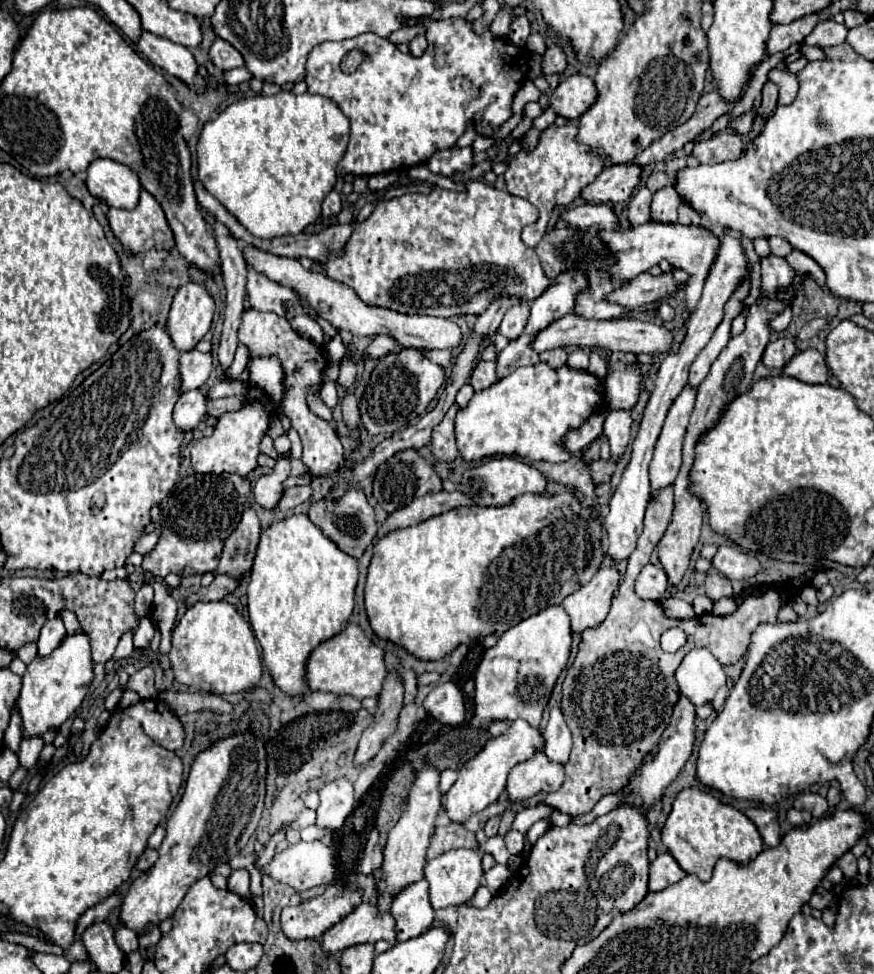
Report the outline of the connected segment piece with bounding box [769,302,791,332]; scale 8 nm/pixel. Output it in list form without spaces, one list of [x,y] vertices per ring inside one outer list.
[[[787,302],[785,304],[785,308],[783,308],[783,312],[779,312],[779,314],[775,314],[775,318],[771,318],[771,328],[775,328],[777,332],[783,332],[787,326],[789,326],[789,322],[791,322],[791,302]]]

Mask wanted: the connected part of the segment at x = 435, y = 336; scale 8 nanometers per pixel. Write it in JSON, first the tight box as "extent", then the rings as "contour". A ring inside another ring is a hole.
{"extent":[243,244,461,348],"contour":[[[247,244],[243,248],[243,258],[245,262],[255,268],[257,272],[265,274],[269,280],[279,282],[283,286],[289,286],[293,290],[297,290],[301,296],[307,298],[307,302],[311,304],[311,308],[327,322],[331,322],[333,326],[337,326],[339,330],[347,330],[355,336],[377,336],[377,334],[389,334],[393,336],[401,346],[405,348],[453,348],[461,342],[461,330],[457,324],[453,324],[447,318],[435,318],[435,316],[409,316],[409,314],[401,314],[389,308],[381,308],[381,306],[371,306],[365,304],[349,286],[345,286],[343,282],[331,280],[329,276],[321,274],[321,272],[313,272],[301,266],[299,260],[295,258],[285,258],[285,256],[275,256],[271,252],[259,250],[251,244]]]}

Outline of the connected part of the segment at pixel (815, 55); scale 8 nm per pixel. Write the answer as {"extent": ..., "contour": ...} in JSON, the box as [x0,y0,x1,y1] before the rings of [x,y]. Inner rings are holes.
{"extent":[799,42,825,60],"contour":[[[805,42],[799,44],[799,52],[801,52],[803,58],[807,58],[807,60],[821,60],[821,58],[825,58],[823,50],[819,50],[817,46],[807,46]]]}

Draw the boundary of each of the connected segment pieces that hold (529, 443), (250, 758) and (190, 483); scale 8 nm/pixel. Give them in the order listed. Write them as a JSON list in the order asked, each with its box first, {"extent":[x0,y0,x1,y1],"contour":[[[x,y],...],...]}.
[{"extent":[455,362,605,462],"contour":[[[545,362],[537,366],[517,368],[511,376],[495,382],[493,386],[475,392],[465,408],[461,408],[455,416],[455,442],[459,456],[465,462],[475,462],[489,456],[519,456],[527,460],[547,460],[547,462],[565,462],[571,454],[563,448],[561,440],[567,430],[577,428],[589,414],[605,408],[605,398],[601,390],[601,382],[589,372],[577,372],[569,366],[561,366],[559,370],[551,370]]]},{"extent":[119,734,267,936],"contour":[[[253,734],[223,738],[195,758],[189,778],[185,782],[185,792],[177,808],[173,810],[171,818],[167,820],[165,826],[167,836],[161,842],[159,860],[129,886],[129,892],[121,904],[119,918],[123,926],[137,932],[137,936],[147,934],[153,926],[159,926],[159,922],[173,916],[175,908],[181,904],[185,892],[193,882],[205,878],[213,866],[229,862],[233,856],[241,852],[241,848],[249,842],[261,820],[263,798],[265,798],[265,774],[267,774],[265,748]]]},{"extent":[141,474,251,578],"contour":[[[193,474],[181,478],[161,508],[161,536],[155,548],[143,556],[141,568],[155,578],[167,574],[191,576],[213,572],[219,562],[225,538],[237,528],[251,482],[239,474]]]}]

